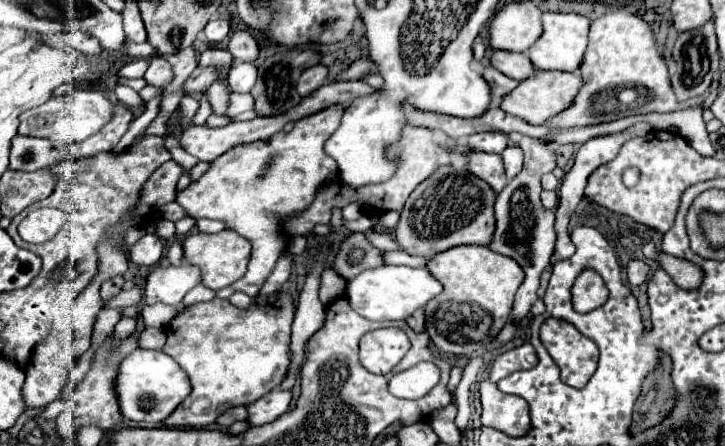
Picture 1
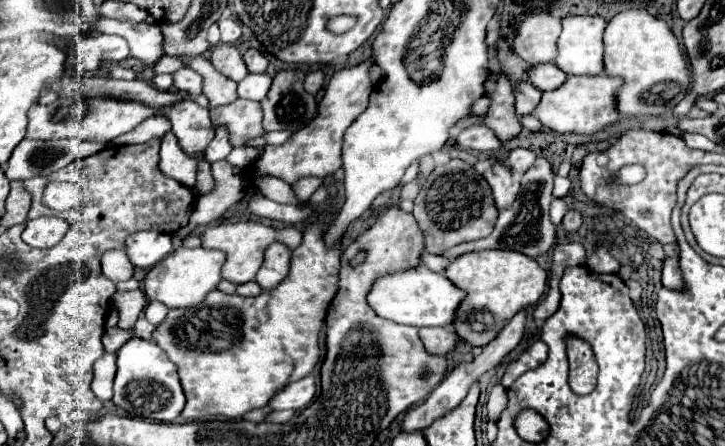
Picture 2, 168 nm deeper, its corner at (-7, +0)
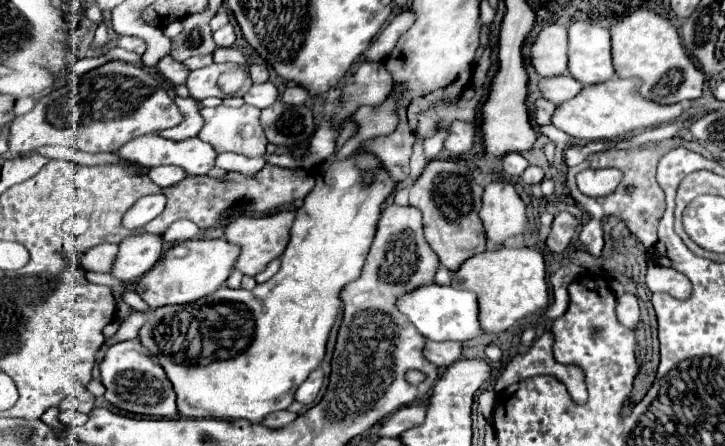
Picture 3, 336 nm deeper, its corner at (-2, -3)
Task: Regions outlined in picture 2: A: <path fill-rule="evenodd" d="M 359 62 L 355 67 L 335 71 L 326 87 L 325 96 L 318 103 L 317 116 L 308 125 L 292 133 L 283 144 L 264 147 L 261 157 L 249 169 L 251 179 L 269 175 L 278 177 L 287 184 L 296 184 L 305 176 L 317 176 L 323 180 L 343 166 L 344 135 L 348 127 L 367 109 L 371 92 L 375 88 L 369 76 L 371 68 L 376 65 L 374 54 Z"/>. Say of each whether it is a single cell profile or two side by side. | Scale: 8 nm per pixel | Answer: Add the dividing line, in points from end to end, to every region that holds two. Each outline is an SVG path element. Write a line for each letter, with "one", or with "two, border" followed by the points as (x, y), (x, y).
A: one

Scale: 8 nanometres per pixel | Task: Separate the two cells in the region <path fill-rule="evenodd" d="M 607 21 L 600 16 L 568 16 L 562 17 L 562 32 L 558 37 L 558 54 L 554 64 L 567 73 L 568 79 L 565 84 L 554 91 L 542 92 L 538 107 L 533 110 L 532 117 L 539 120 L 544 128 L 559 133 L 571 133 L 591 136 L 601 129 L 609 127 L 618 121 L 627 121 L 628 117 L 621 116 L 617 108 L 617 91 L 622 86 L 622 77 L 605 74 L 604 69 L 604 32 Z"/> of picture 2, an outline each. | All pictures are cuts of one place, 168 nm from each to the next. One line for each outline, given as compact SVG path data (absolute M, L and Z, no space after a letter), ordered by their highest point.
M600 16L562 17L562 32L558 37L558 54L554 64L567 76L592 76L604 74L604 32L607 21Z
M607 74L592 76L568 76L567 82L554 91L542 92L538 107L532 117L539 120L544 128L559 133L591 136L618 121L627 121L617 108L617 91L622 86L622 77Z

